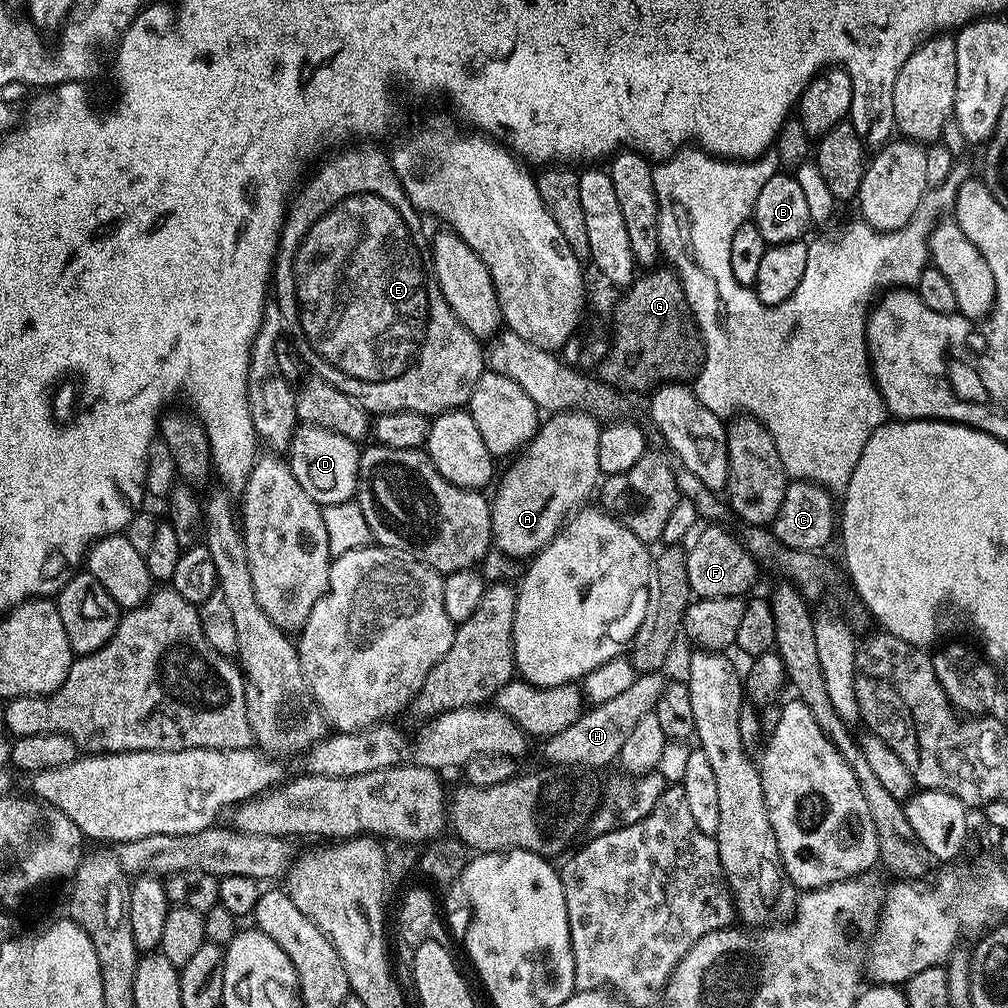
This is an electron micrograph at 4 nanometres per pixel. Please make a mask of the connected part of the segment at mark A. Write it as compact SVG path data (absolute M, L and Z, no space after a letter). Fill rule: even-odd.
M565 410L553 412L541 423L536 437L523 451L524 458L517 462L504 476L496 497L491 497L492 538L497 549L513 558L531 558L547 546L564 527L566 521L585 503L588 495L597 491L602 480L598 466L598 440L601 421L592 417L588 410Z

